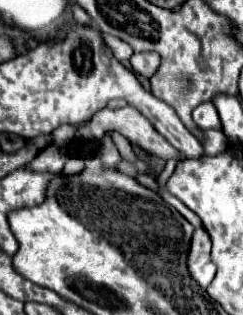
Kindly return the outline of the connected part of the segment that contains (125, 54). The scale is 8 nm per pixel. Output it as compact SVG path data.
M99 31L99 35L103 37L103 43L107 43L107 47L111 49L111 53L115 53L115 59L121 59L121 63L127 63L129 61L129 57L133 55L133 49L125 41L121 41L119 37L101 33L101 31Z

